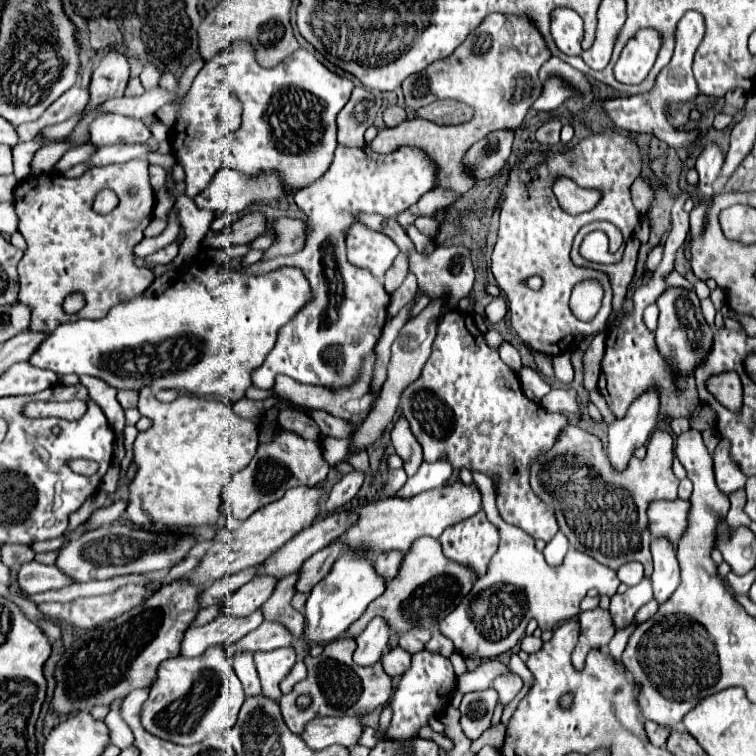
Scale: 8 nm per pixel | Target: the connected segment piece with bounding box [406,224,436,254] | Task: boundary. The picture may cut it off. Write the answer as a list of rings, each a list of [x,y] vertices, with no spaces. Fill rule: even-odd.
[[[414,224],[406,228],[406,234],[408,234],[408,236],[410,236],[410,240],[414,242],[416,250],[418,250],[418,252],[422,252],[422,254],[430,254],[430,252],[436,248],[434,240],[430,240],[430,238],[428,238],[428,236],[424,236],[424,234],[420,234],[420,230],[418,230]]]

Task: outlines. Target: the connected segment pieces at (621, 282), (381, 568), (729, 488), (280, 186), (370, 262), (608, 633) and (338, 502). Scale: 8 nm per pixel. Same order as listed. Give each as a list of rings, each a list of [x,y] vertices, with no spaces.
[[[630,238],[624,250],[624,258],[618,264],[592,264],[592,268],[596,270],[604,270],[610,276],[612,282],[612,290],[614,290],[614,312],[618,312],[624,304],[624,296],[628,290],[628,284],[632,282],[634,276],[634,266],[636,266],[636,254],[638,254],[641,246],[637,238]]]
[[[384,552],[384,554],[376,556],[376,560],[374,560],[376,574],[380,574],[384,580],[392,580],[396,576],[396,570],[400,568],[402,558],[404,558],[404,554],[400,554],[400,552]]]
[[[726,438],[720,440],[714,452],[714,472],[716,472],[716,484],[724,494],[732,494],[746,484],[746,474],[740,470],[740,466],[730,458],[730,442]]]
[[[222,168],[220,172],[214,174],[212,182],[194,198],[196,206],[198,208],[208,208],[212,212],[228,212],[228,214],[236,214],[236,212],[242,212],[244,208],[248,208],[250,204],[254,202],[260,202],[260,200],[278,200],[278,198],[284,198],[284,196],[290,196],[292,192],[286,188],[286,184],[282,182],[280,178],[280,172],[276,170],[270,170],[270,172],[264,172],[260,176],[246,176],[238,170],[230,170],[230,168]]]
[[[360,224],[348,228],[346,250],[350,264],[366,268],[378,280],[384,278],[386,270],[392,266],[394,258],[400,252],[398,246],[386,234],[368,230]]]
[[[602,608],[580,612],[578,622],[580,622],[580,640],[574,648],[572,664],[580,670],[584,666],[586,654],[594,648],[604,648],[612,640],[616,630],[612,626],[612,618],[608,610]]]
[[[352,470],[350,474],[342,476],[334,484],[334,488],[330,490],[330,494],[326,498],[326,510],[328,512],[334,512],[334,510],[344,508],[356,496],[356,492],[360,490],[362,482],[364,482],[364,474],[358,472],[358,470]]]

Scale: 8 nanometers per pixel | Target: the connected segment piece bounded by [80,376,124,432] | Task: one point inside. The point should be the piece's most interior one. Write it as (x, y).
(105, 396)

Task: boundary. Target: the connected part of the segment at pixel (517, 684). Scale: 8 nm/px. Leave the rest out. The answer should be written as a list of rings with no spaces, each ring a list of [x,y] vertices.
[[[506,674],[494,680],[494,690],[498,692],[498,704],[508,706],[516,694],[522,690],[522,680],[516,674]]]

